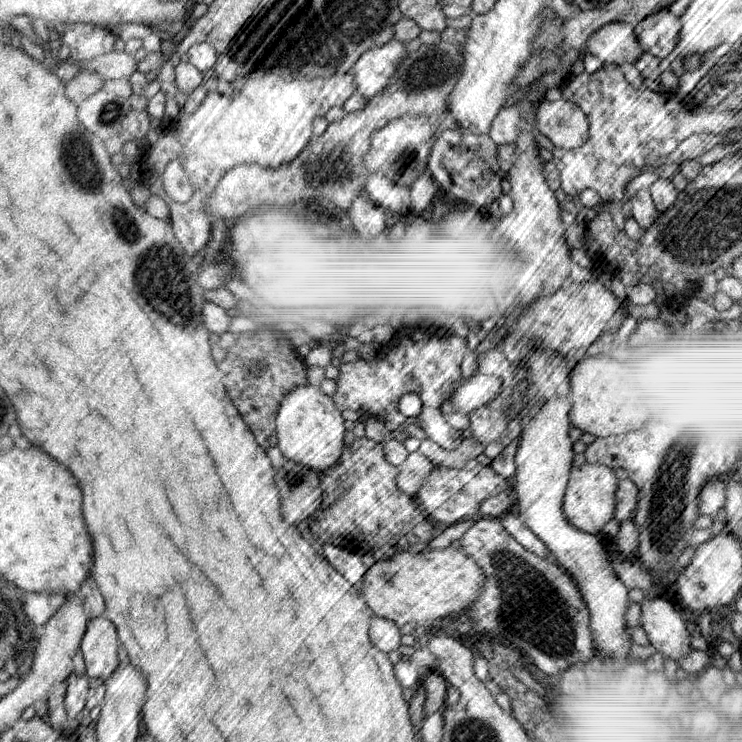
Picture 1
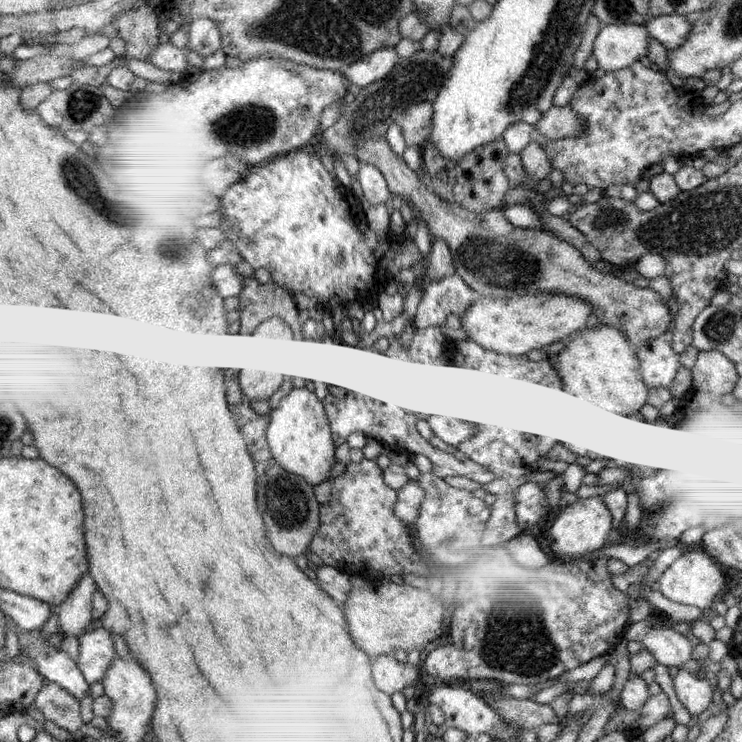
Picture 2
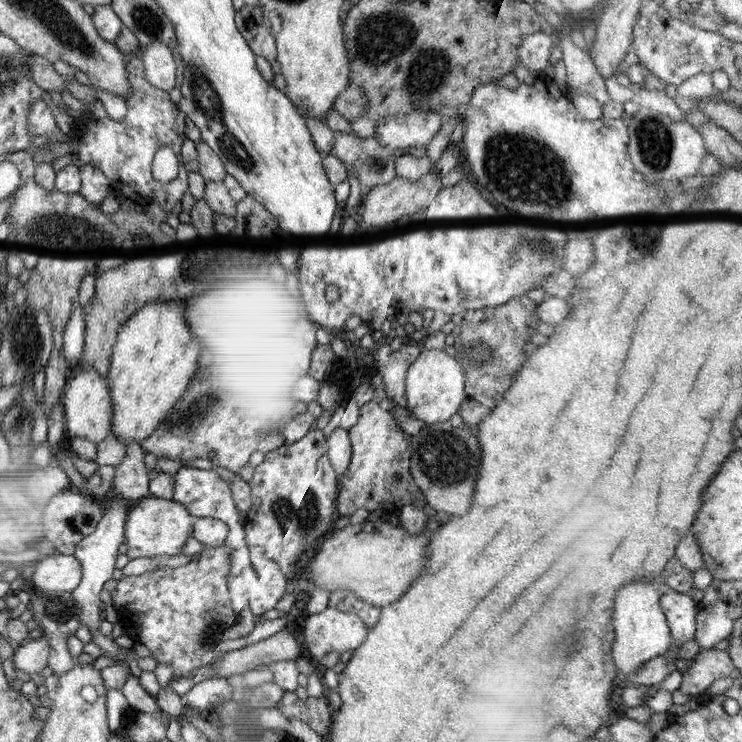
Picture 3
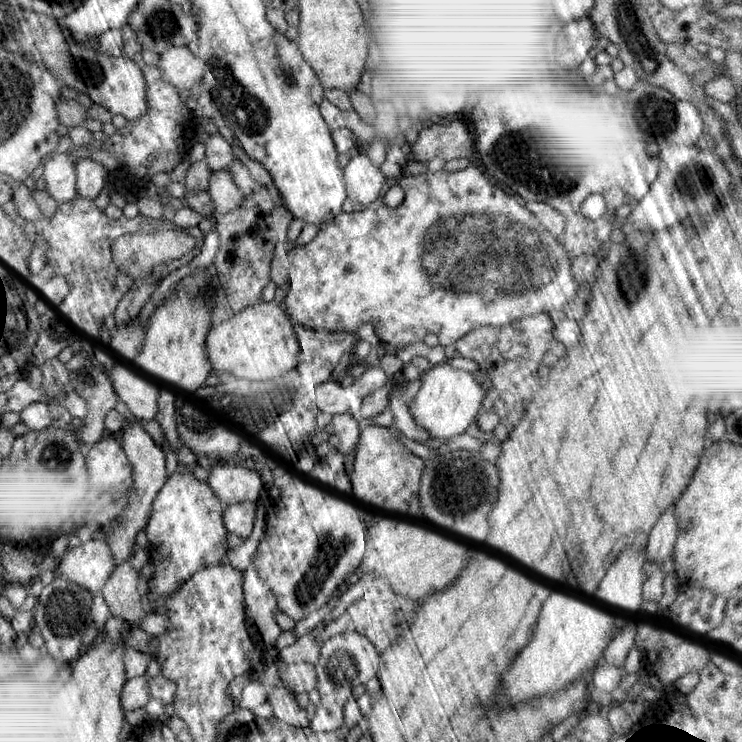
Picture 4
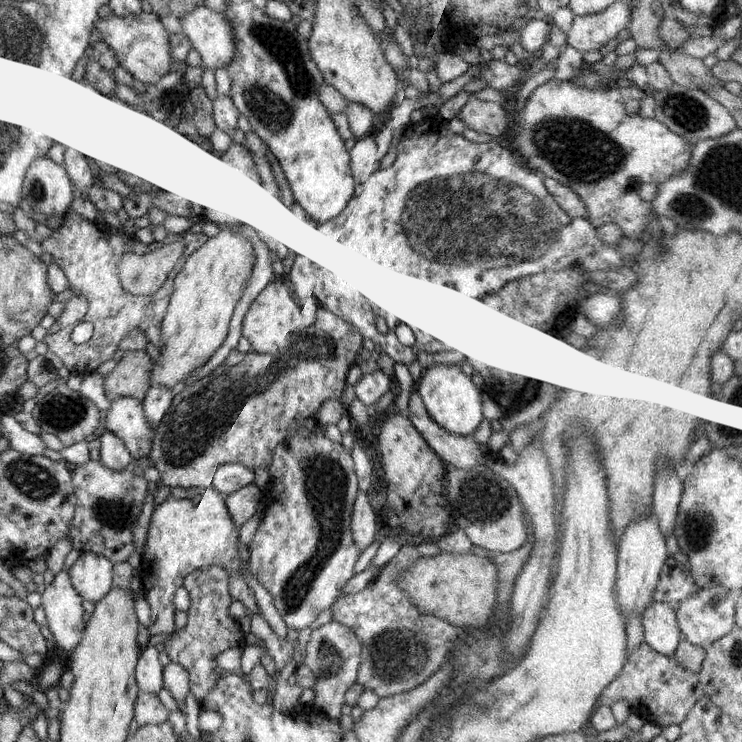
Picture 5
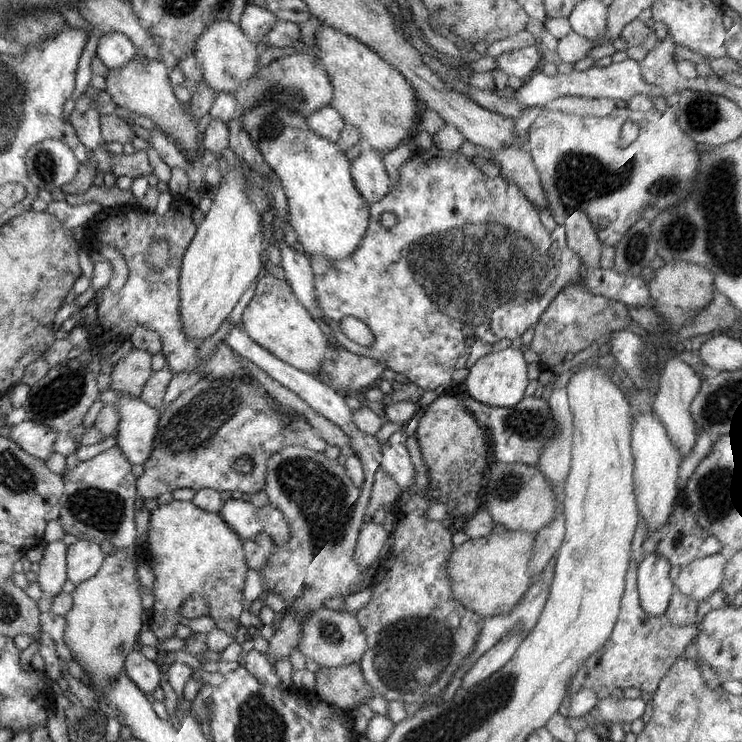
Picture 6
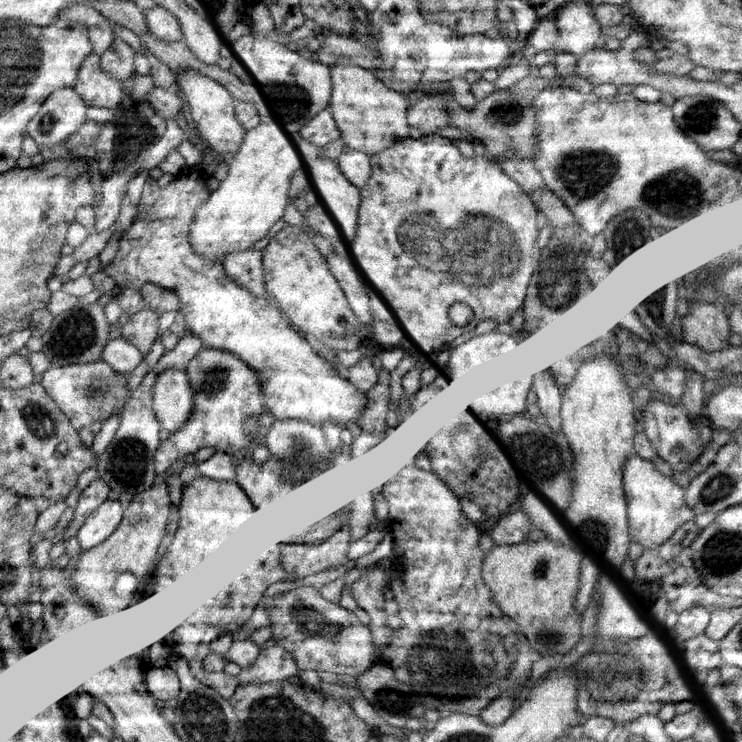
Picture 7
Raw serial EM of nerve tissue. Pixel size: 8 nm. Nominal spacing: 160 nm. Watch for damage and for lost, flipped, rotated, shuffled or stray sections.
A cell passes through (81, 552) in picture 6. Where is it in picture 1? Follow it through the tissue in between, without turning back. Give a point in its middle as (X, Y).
(715, 576)

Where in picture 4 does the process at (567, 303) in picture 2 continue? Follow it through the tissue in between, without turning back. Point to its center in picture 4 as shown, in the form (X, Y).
(260, 345)

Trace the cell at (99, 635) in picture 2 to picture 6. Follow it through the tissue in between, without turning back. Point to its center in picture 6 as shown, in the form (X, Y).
(655, 589)

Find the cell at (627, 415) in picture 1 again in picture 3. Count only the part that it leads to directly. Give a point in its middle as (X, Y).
(153, 364)

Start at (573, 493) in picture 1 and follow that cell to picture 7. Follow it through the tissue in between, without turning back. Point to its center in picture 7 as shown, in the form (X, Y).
(218, 532)

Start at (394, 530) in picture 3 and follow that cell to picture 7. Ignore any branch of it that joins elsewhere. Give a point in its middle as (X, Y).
(538, 585)

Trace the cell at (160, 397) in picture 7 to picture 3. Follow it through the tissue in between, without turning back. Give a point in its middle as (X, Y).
(87, 408)

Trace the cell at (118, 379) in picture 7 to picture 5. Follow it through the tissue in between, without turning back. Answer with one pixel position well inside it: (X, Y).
(24, 442)

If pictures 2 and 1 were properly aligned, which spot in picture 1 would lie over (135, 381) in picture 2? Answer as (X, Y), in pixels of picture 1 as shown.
(127, 368)

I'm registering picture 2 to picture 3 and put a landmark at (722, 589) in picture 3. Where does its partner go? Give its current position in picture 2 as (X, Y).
(49, 617)

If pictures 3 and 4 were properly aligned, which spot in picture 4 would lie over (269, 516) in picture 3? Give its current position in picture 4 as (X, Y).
(291, 513)

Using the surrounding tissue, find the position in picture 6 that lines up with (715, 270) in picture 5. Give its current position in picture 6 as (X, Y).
(683, 289)

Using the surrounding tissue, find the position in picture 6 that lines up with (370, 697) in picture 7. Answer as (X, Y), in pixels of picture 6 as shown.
(350, 691)

